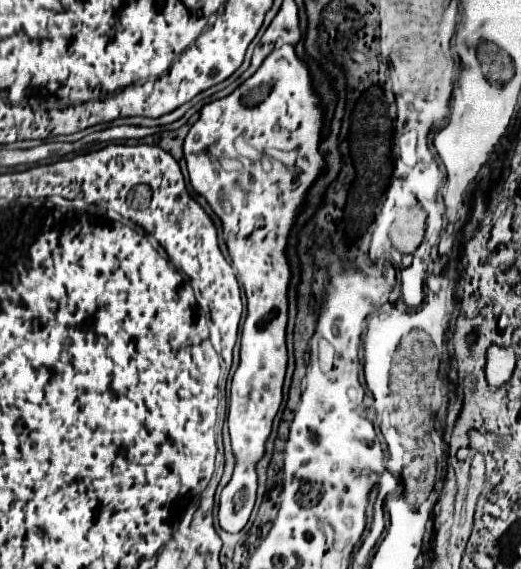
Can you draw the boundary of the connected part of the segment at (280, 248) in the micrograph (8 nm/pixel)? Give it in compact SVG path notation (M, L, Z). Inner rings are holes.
M284 45L282 49L272 51L258 71L236 87L234 93L204 105L200 119L190 127L184 141L184 157L192 187L206 197L212 211L220 217L224 235L230 231L236 233L236 239L226 241L226 245L248 299L248 317L240 341L240 365L232 379L228 407L228 427L236 465L232 479L222 489L218 513L220 527L228 533L242 531L250 519L256 501L256 463L264 455L264 445L282 401L288 365L286 293L290 281L284 249L306 191L324 167L322 155L318 153L320 127L322 109L312 91L308 67L296 59L292 45ZM248 146L261 151L261 155L265 155L264 150L268 147L280 151L296 149L298 161L294 167L296 171L300 169L300 173L290 171L282 161L272 161L272 169L264 171L260 163L243 157L249 153ZM256 229L262 229L260 241L250 243L248 237Z

